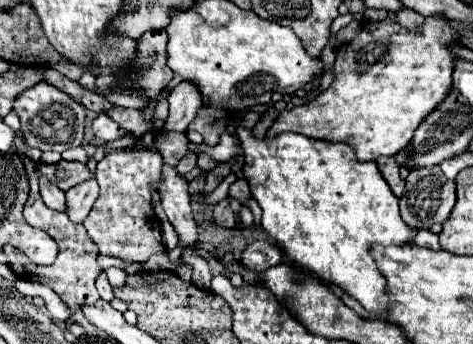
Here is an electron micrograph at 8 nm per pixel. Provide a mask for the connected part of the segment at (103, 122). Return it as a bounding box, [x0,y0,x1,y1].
[92,113,126,143]

